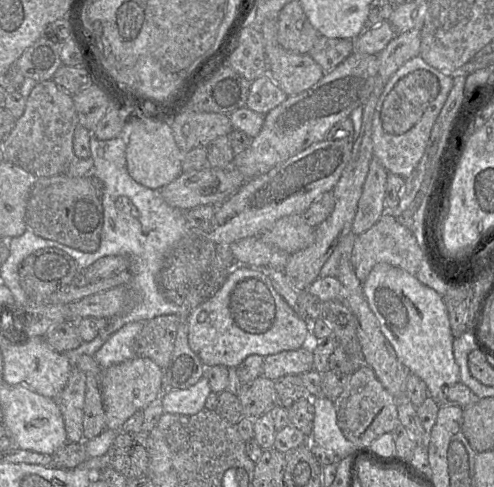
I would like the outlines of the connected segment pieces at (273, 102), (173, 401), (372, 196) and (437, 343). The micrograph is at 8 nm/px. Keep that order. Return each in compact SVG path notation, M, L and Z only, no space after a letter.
M268 73L254 80L246 101L246 107L266 115L283 103L288 95L276 84Z
M202 377L196 384L185 389L168 389L163 391L160 403L164 413L192 415L205 407L211 392L208 380Z
M373 157L352 224L354 234L364 233L383 215L387 177L386 168L378 158Z
M378 263L372 268L363 283L363 292L379 322L382 333L393 347L398 360L409 373L416 375L426 384L430 397L435 401L441 401L443 393L460 382L460 370L453 353L454 337L443 297L432 288L422 284L415 275L388 263Z

